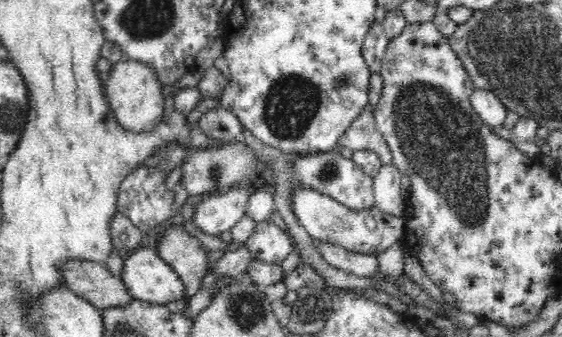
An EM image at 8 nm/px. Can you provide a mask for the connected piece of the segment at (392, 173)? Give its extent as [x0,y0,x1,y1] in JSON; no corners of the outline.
[373,163,406,217]

